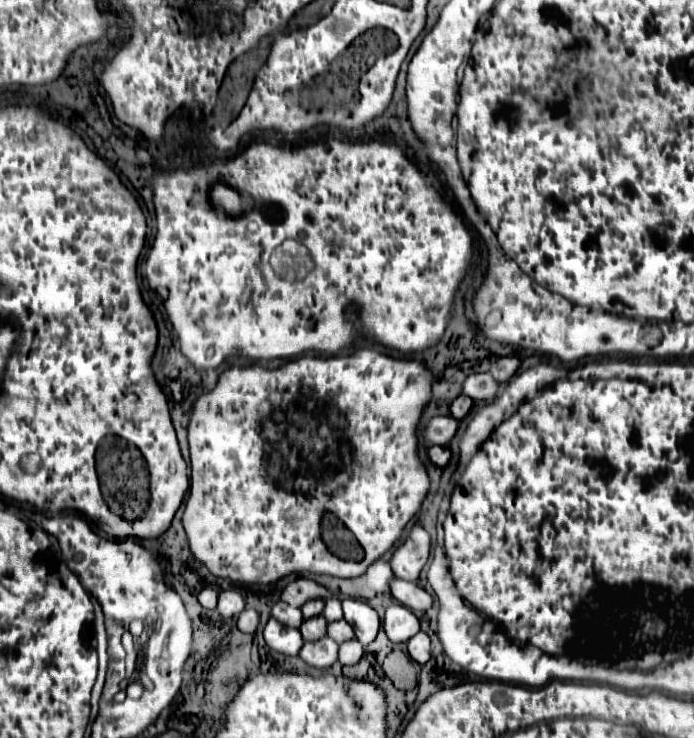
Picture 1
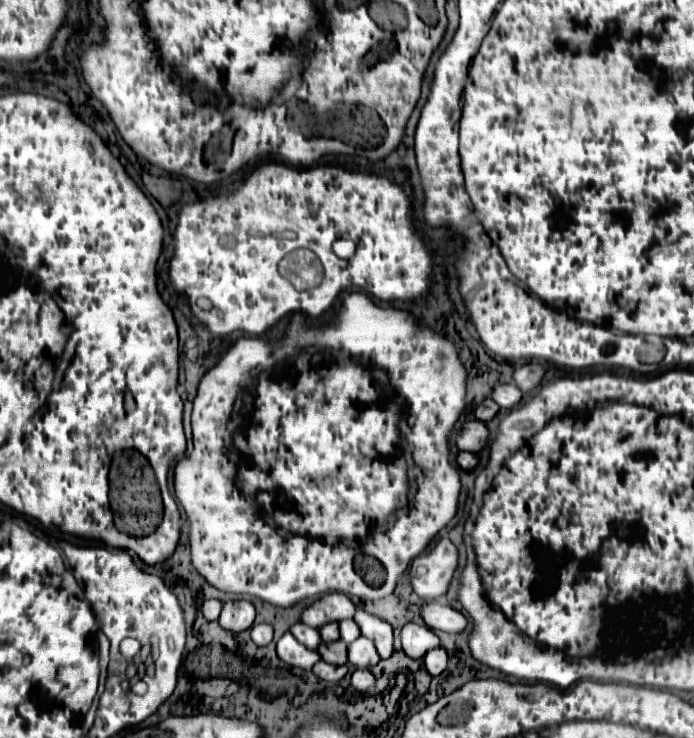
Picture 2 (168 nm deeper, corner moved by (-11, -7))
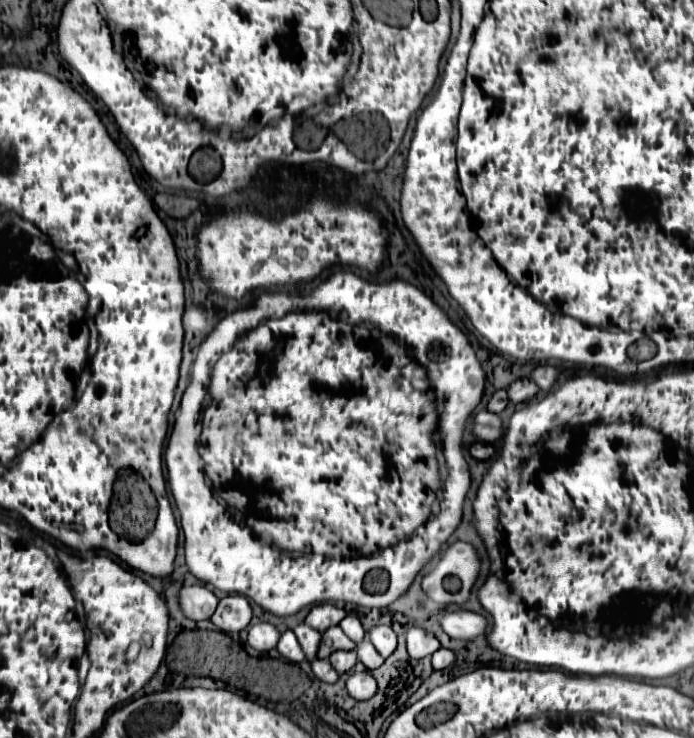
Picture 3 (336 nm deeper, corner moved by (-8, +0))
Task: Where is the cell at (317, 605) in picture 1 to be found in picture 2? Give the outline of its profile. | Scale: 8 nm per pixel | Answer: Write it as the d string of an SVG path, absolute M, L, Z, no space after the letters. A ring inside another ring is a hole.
M336 622L324 624L318 632L320 632L320 636L322 636L324 642L334 642L334 640L340 638L340 634L338 634L338 624L336 624Z

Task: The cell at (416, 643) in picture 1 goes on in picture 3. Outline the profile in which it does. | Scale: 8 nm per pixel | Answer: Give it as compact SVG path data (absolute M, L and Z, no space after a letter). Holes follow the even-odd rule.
M439 649L433 653L433 669L445 669L455 663L455 653L451 649Z

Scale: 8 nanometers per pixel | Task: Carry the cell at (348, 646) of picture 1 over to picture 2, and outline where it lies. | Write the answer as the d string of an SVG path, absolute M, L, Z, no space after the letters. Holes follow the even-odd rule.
M356 668L352 674L352 686L358 692L368 692L374 686L374 682L376 682L376 678L372 676L372 672L368 668Z

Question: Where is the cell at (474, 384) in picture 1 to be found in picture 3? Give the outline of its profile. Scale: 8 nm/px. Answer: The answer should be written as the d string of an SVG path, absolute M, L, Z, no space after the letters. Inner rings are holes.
M519 379L507 391L509 391L509 399L513 403L525 403L539 393L539 387L531 379Z

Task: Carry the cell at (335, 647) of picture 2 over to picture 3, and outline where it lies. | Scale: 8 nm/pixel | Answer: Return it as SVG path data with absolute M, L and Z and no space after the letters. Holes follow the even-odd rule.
M335 651L331 657L329 657L331 665L339 671L339 675L351 671L357 663L357 653L355 651Z

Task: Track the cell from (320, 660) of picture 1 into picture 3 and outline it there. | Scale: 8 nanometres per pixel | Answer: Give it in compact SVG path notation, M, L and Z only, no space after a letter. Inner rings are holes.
M317 659L311 663L311 667L313 667L315 677L325 681L325 683L335 683L339 679L339 673L331 667L331 663L327 659Z

